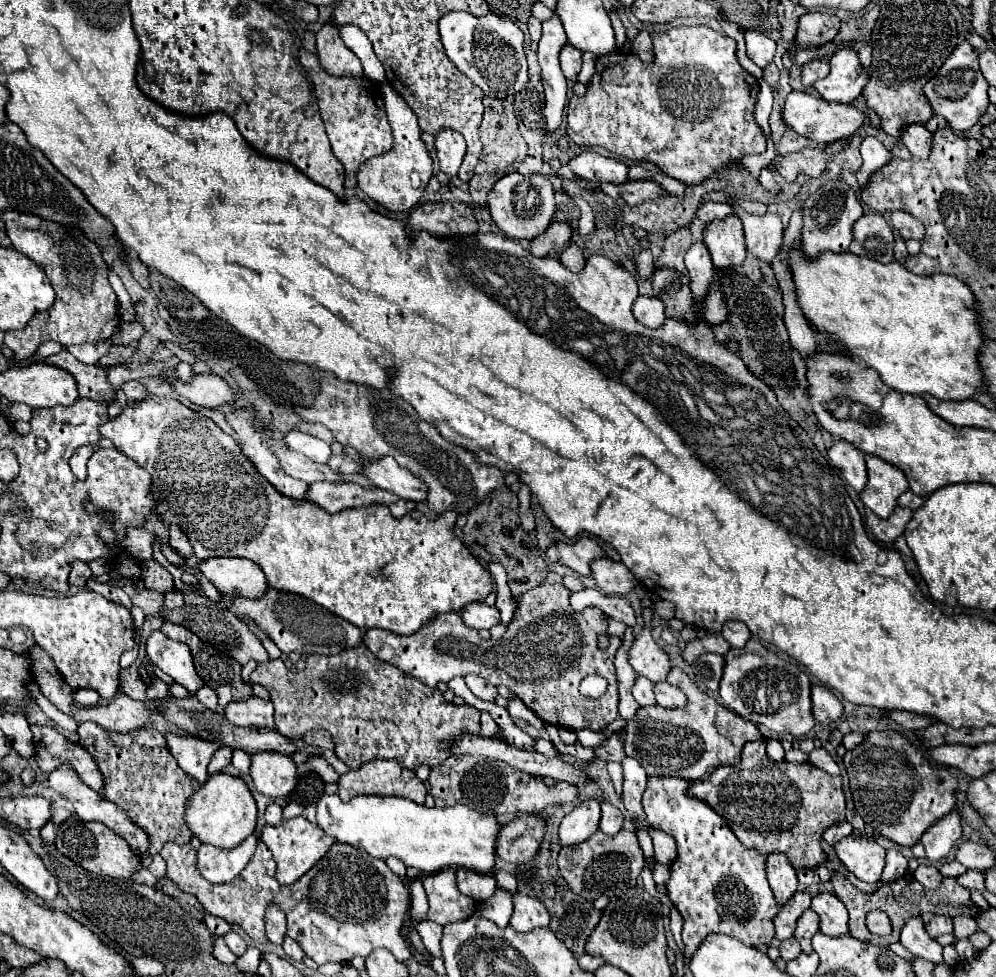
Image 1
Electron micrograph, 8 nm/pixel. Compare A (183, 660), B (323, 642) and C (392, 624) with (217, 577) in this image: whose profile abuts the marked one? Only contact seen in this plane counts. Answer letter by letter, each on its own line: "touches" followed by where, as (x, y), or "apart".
A: apart
B: touches (246, 597)
C: touches (243, 558)

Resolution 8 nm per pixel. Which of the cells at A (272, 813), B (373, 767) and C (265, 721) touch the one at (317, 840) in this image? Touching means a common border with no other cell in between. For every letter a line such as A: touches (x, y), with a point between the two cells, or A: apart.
A: touches (274, 825)
B: apart
C: apart

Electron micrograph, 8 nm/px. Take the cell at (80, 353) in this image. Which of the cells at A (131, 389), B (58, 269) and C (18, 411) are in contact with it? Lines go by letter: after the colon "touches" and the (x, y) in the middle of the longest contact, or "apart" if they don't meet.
A: apart
B: touches (87, 342)
C: apart

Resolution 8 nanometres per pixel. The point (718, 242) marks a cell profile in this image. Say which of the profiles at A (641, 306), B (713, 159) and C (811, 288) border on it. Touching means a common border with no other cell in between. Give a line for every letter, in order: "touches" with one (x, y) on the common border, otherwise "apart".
A: apart
B: apart
C: apart

